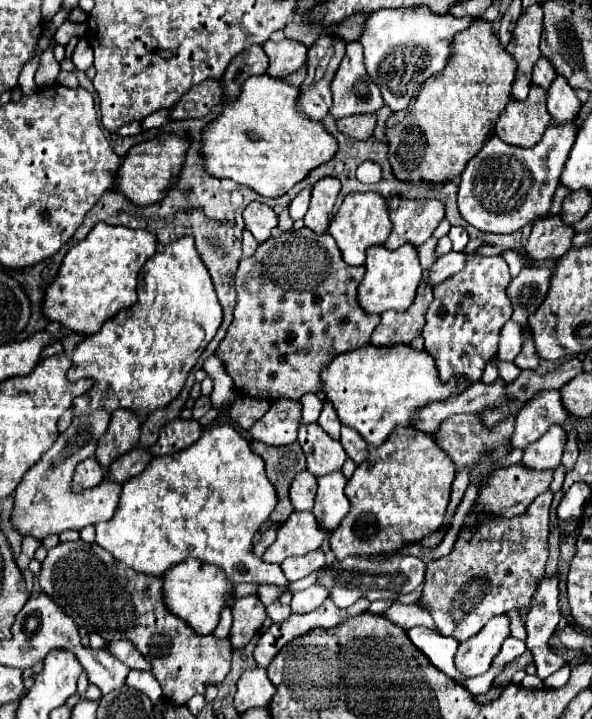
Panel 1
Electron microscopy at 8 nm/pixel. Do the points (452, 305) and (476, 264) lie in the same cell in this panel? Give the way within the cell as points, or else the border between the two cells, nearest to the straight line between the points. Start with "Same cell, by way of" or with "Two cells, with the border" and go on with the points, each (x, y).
Same cell, by way of (448, 292)

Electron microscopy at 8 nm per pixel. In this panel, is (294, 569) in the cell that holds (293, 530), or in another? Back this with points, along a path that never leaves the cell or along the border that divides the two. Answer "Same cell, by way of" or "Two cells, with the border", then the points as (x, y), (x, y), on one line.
Two cells, with the border (280, 564), (289, 557), (307, 555), (307, 553), (312, 553), (321, 548)

